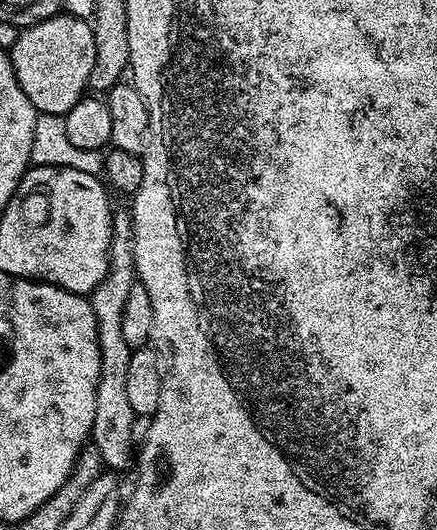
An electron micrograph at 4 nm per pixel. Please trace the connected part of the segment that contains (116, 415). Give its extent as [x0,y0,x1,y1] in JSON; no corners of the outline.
[89,208,137,472]

